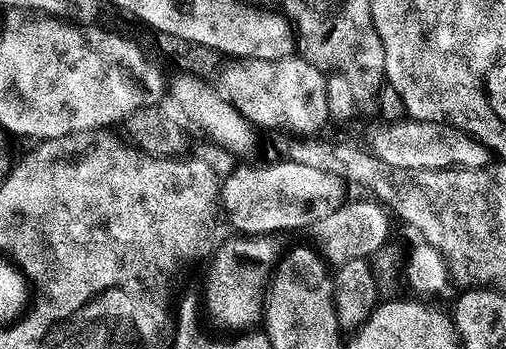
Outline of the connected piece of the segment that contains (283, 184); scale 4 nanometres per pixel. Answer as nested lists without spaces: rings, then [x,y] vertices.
[[[275,159],[273,163],[236,164],[220,182],[219,205],[222,214],[224,211],[230,225],[244,236],[276,235],[275,233],[317,225],[325,220],[327,214],[319,213],[319,209],[311,209],[311,213],[307,213],[307,205],[303,205],[303,169],[309,168],[310,166],[282,159]]]

